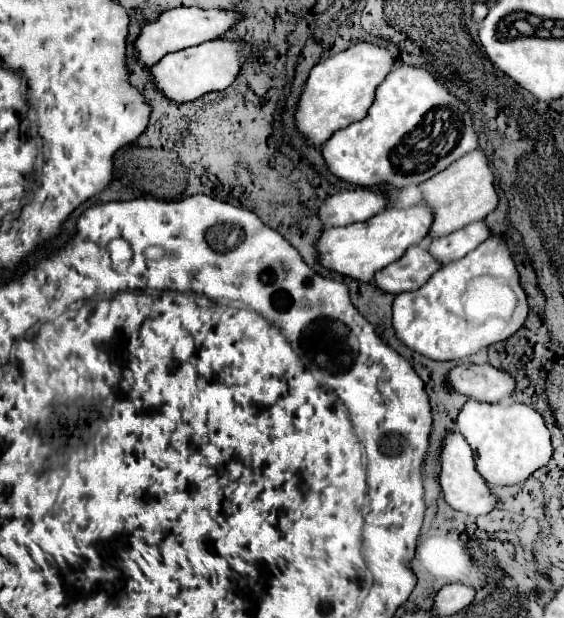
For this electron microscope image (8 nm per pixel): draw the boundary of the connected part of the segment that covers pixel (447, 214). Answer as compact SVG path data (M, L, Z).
M476 148L470 154L452 162L446 170L426 180L420 186L420 190L424 192L424 204L428 204L436 216L428 238L446 236L448 232L464 228L470 222L484 220L498 206L498 192L494 188L494 172L482 148Z

